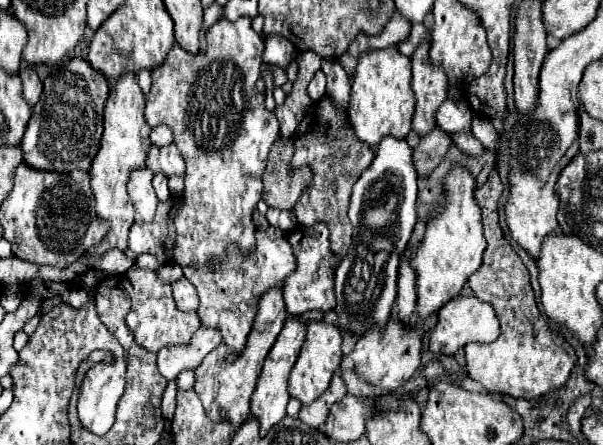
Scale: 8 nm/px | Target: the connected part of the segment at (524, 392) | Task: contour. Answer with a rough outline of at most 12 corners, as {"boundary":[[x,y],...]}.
{"boundary":[[496,171],[476,189],[484,251],[468,279],[500,337],[464,347],[488,391],[536,399],[576,353],[538,311],[528,269],[498,225]]}

